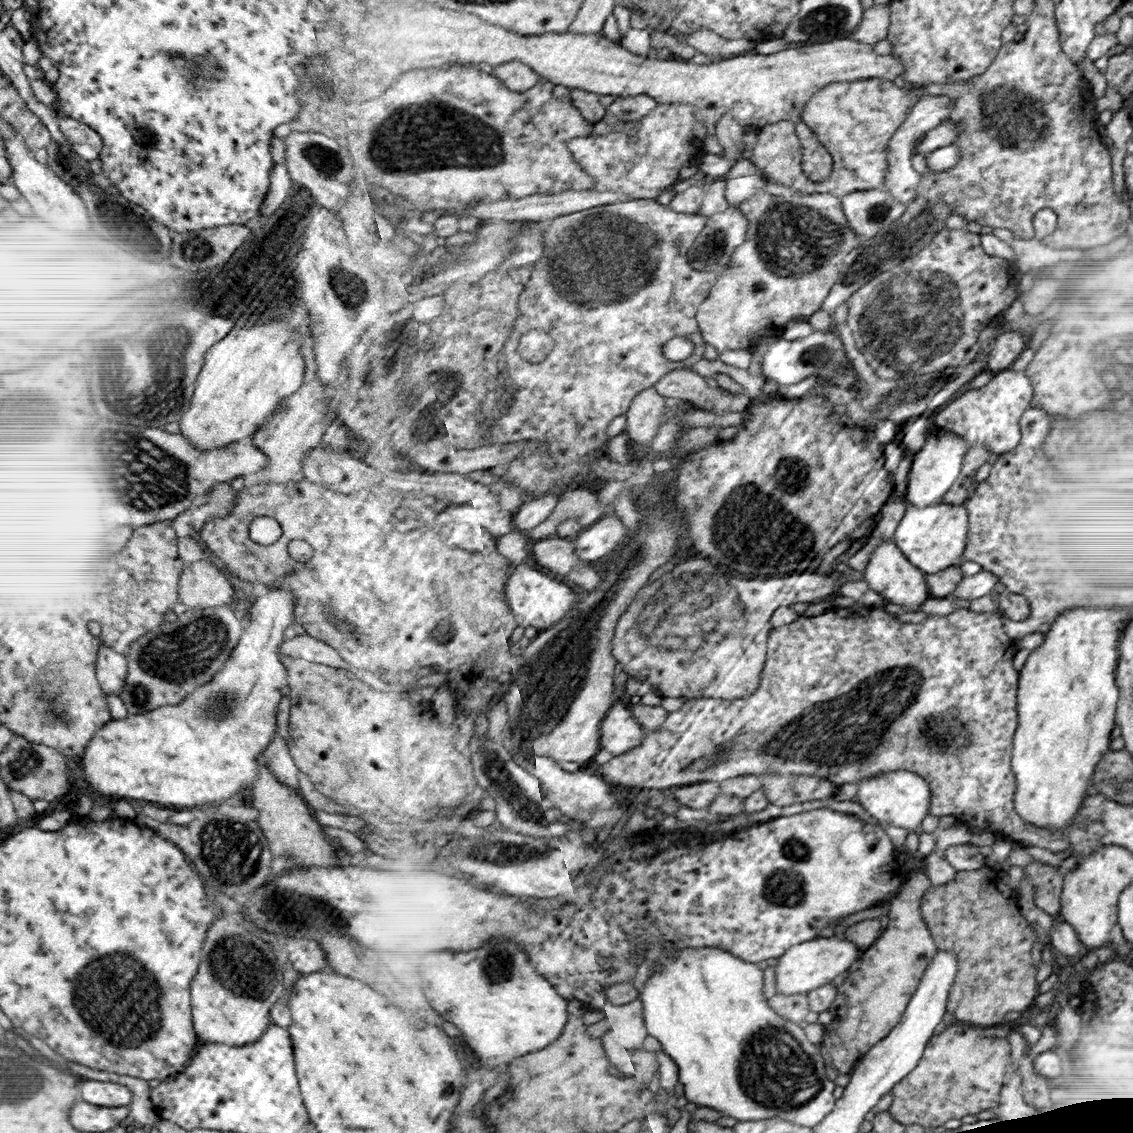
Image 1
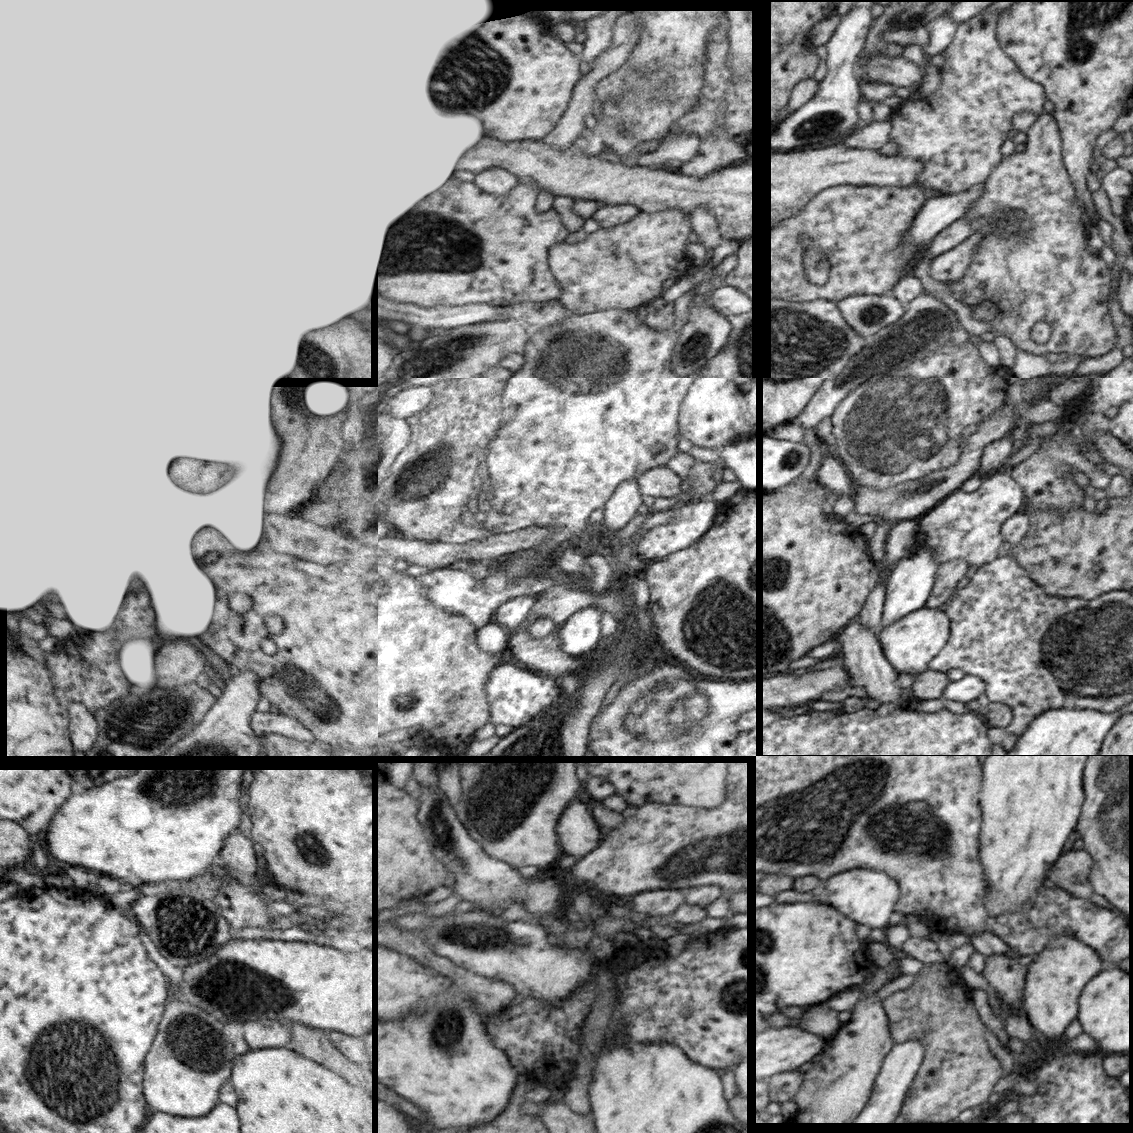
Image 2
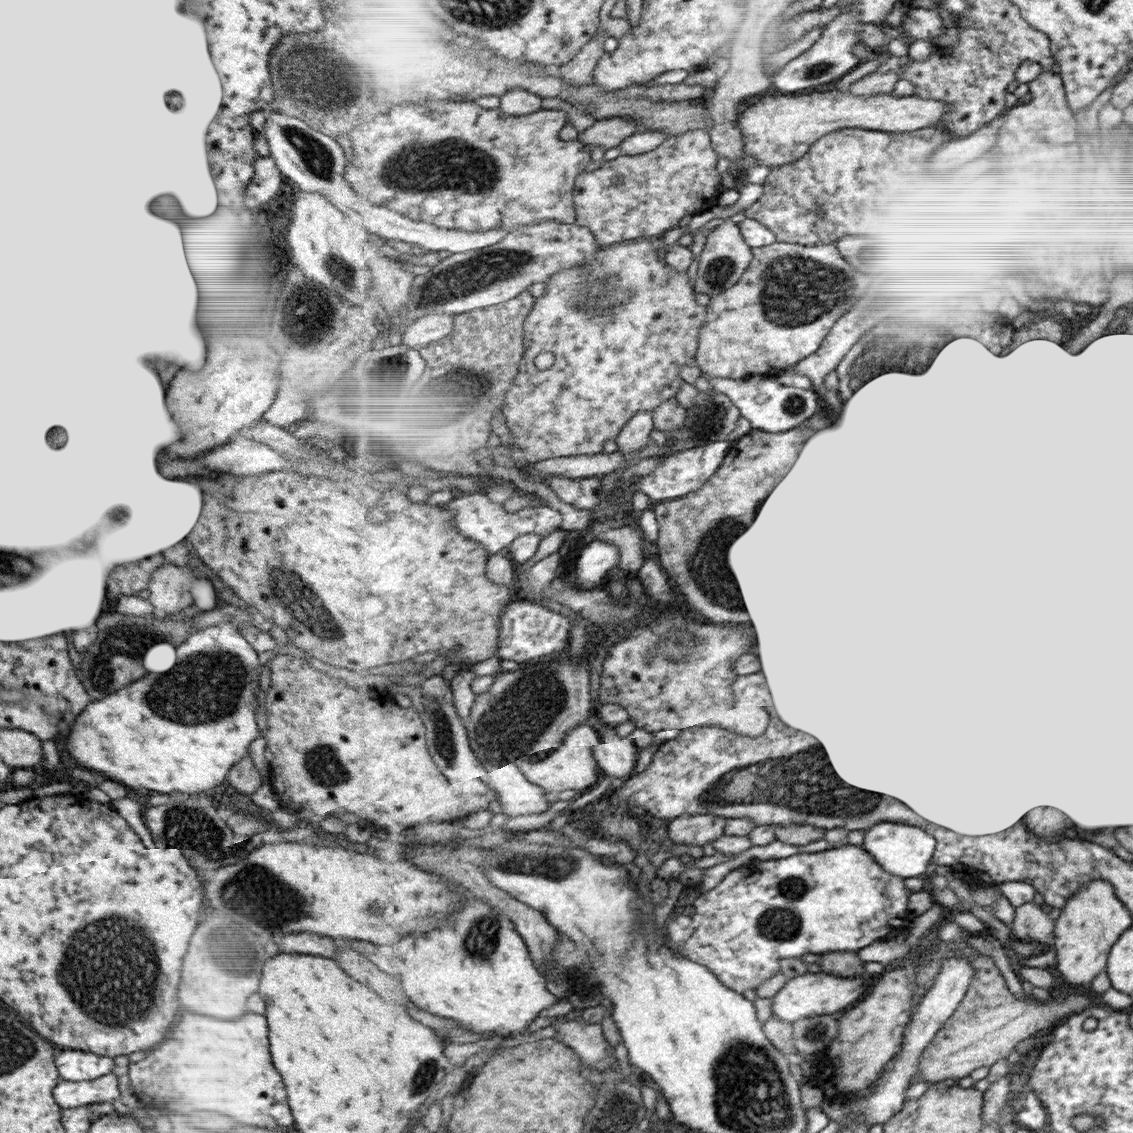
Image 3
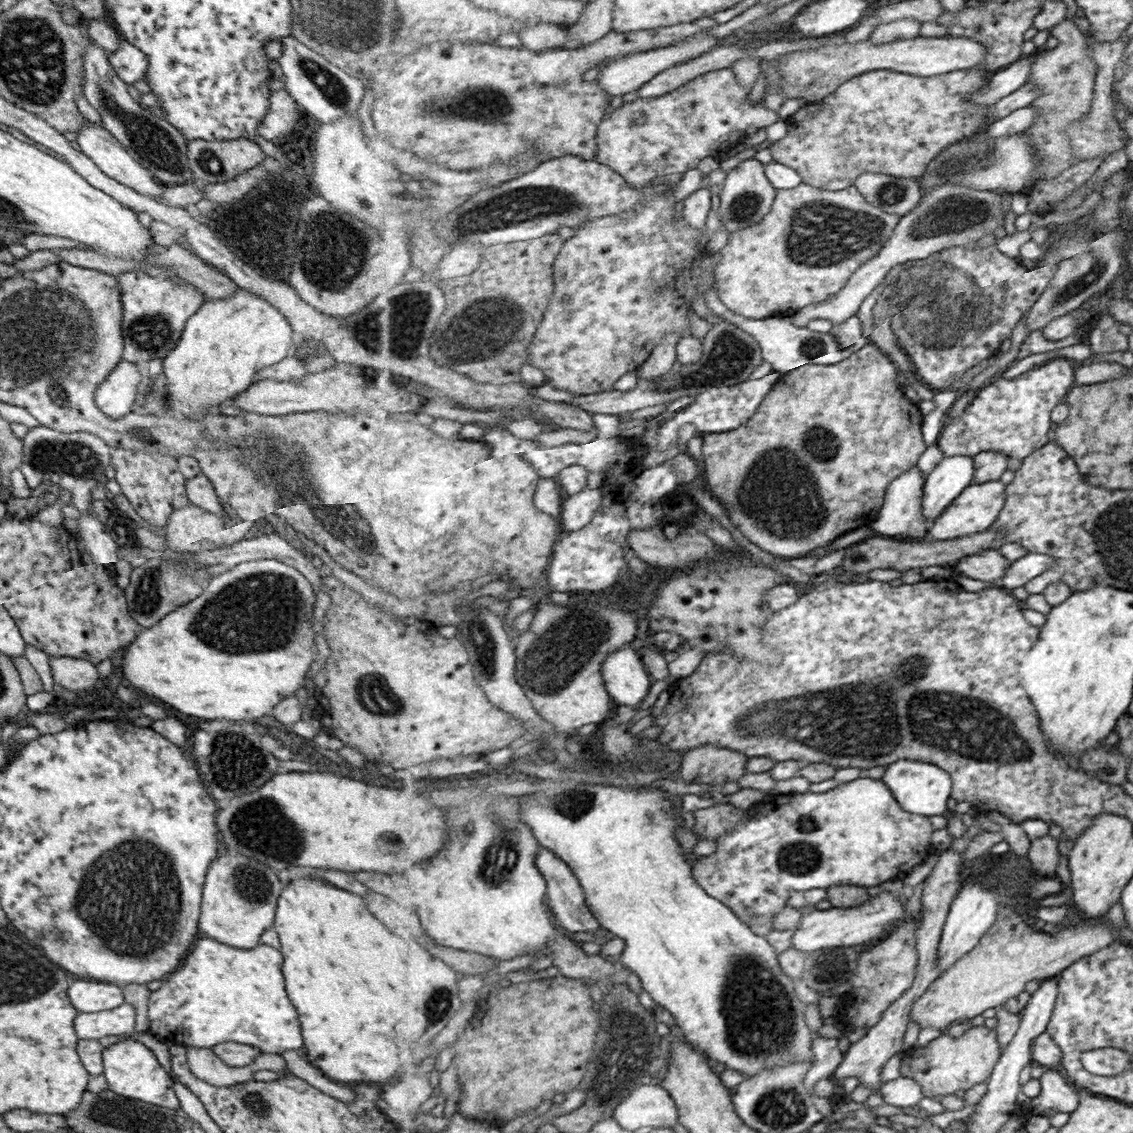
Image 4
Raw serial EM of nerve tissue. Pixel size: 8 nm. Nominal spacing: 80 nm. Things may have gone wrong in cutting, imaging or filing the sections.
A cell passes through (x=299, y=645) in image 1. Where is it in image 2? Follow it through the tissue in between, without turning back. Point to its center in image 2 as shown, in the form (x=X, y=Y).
(x=262, y=723)

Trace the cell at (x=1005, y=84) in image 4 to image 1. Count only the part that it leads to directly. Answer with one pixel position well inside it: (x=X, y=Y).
(x=933, y=111)

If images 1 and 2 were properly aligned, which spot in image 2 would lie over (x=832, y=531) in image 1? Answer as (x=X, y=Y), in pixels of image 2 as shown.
(x=814, y=633)

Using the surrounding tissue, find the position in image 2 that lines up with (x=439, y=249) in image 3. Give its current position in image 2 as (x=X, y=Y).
(x=419, y=327)

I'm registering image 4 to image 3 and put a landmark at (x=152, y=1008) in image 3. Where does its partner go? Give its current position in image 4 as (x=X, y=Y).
(x=167, y=939)

